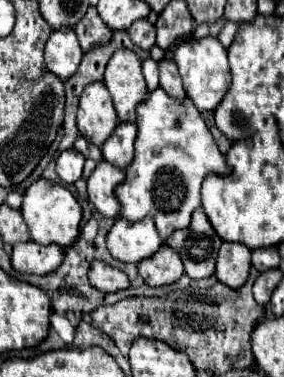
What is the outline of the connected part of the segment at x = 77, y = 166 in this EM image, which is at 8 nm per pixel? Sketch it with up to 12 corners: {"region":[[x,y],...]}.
{"region":[[64,150],[56,158],[56,172],[74,184],[84,168],[84,156]]}

